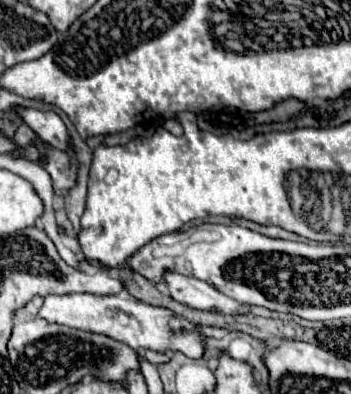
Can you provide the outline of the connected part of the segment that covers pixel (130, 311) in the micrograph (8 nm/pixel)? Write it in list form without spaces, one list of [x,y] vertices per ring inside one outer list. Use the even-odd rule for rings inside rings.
[[[89,293],[47,295],[37,317],[47,319],[49,323],[59,323],[59,325],[81,329],[81,331],[107,335],[111,339],[117,339],[117,341],[133,347],[135,351],[171,349],[171,351],[181,351],[191,359],[197,359],[203,355],[203,343],[201,343],[199,335],[195,335],[191,331],[187,331],[187,333],[173,331],[171,317],[175,317],[175,315],[171,311],[139,303],[133,297],[129,297],[127,293],[121,293],[121,295],[89,295]]]

